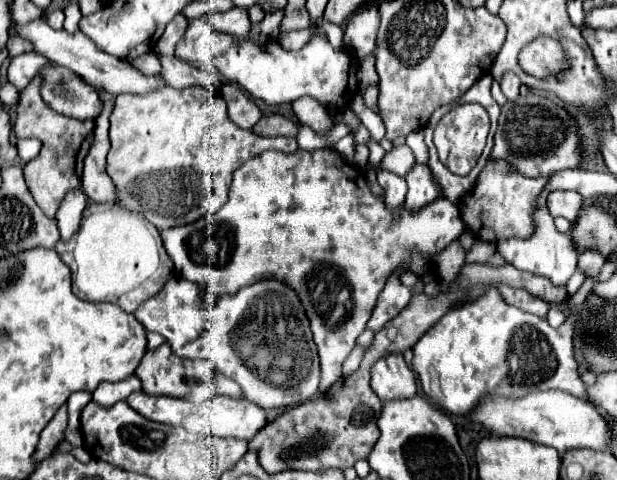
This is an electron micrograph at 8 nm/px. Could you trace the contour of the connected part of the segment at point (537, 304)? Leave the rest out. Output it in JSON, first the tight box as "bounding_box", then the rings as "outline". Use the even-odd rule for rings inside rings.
{"bounding_box":[497,284,549,318],"outline":[[[497,284],[497,290],[501,292],[501,296],[505,300],[509,300],[511,306],[517,306],[517,308],[521,308],[525,312],[531,312],[531,314],[539,316],[539,318],[545,318],[549,304],[539,300],[537,296],[533,296],[533,294],[525,292],[525,290],[515,290],[515,288],[505,286],[505,284]]]}

